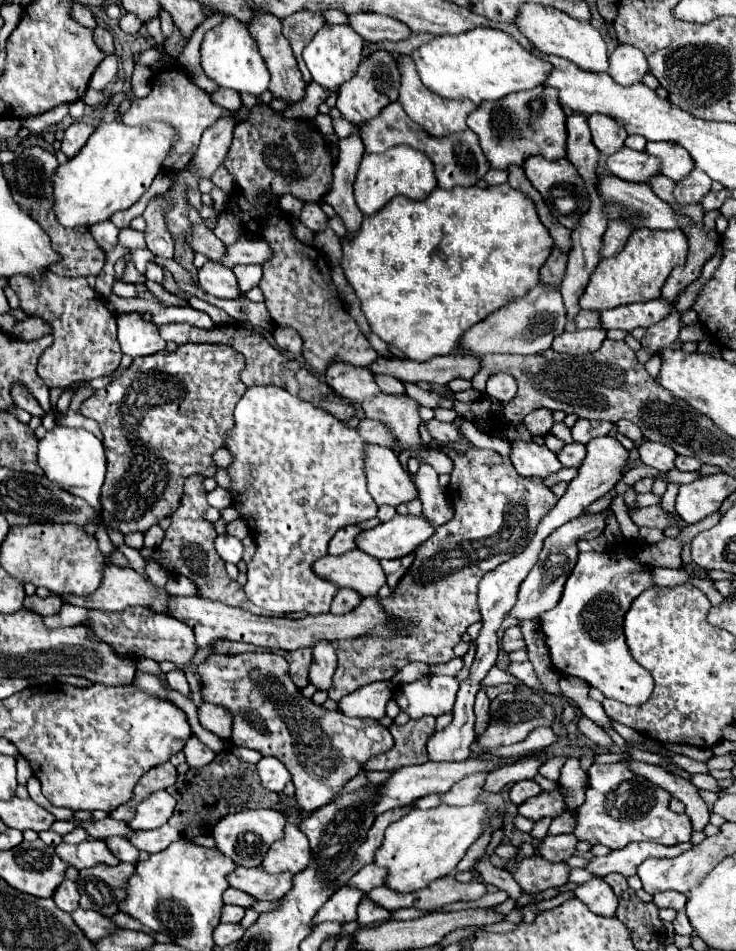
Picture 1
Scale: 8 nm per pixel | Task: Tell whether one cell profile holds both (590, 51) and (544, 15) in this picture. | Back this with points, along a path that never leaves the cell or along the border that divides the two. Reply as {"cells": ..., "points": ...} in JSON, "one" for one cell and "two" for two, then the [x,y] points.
{"cells":"one","points":[[560,38]]}

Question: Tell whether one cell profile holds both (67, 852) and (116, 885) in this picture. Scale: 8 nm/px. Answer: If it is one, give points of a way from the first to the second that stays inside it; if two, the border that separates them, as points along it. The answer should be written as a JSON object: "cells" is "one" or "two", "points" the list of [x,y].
{"cells":"two","points":[[79,871],[85,870],[86,868],[94,867],[98,864],[118,866],[120,862]]}

